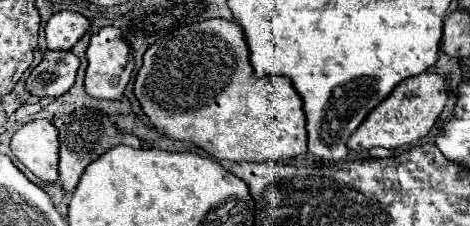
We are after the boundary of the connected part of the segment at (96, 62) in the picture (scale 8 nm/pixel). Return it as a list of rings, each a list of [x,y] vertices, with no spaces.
[[[105,26],[93,32],[87,48],[87,74],[85,74],[85,90],[93,98],[107,98],[107,100],[123,100],[125,98],[125,86],[131,80],[131,70],[127,68],[129,64],[129,54],[131,48],[123,40],[123,34],[115,26]]]

